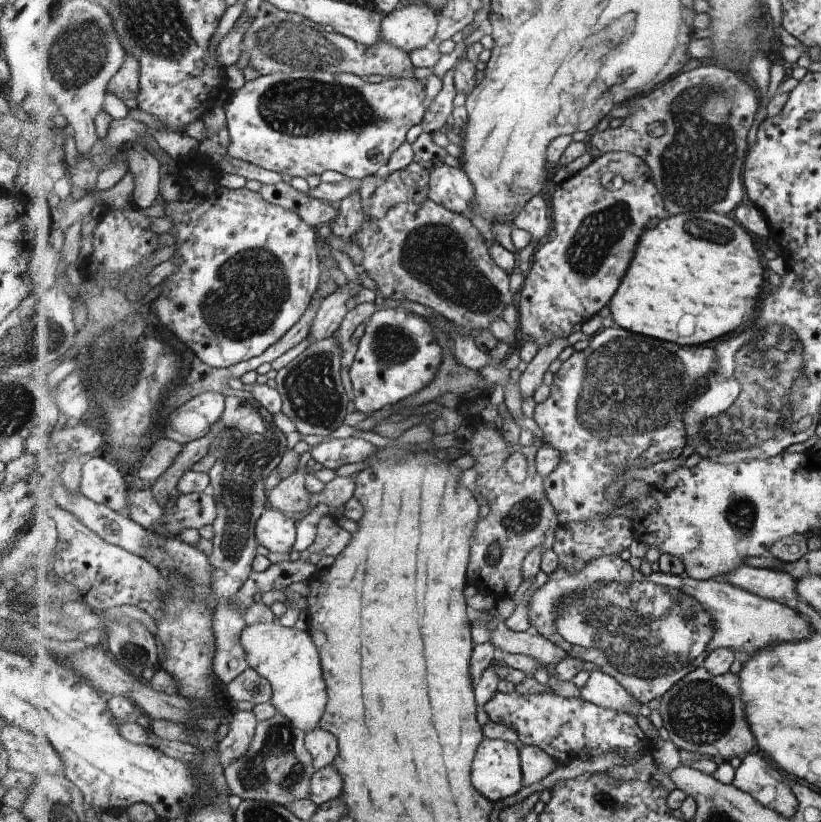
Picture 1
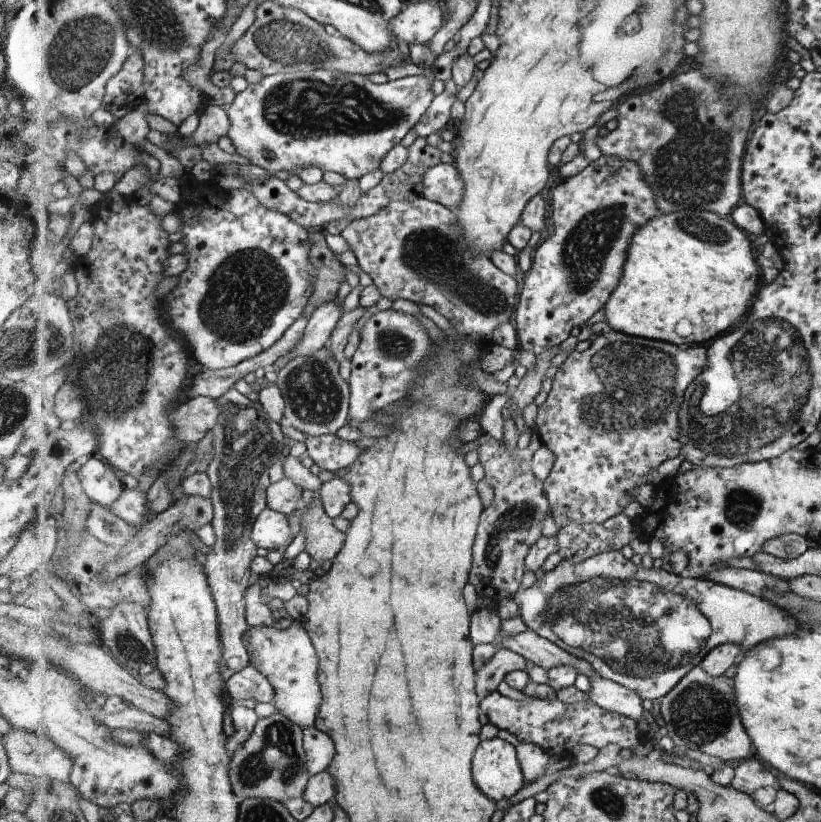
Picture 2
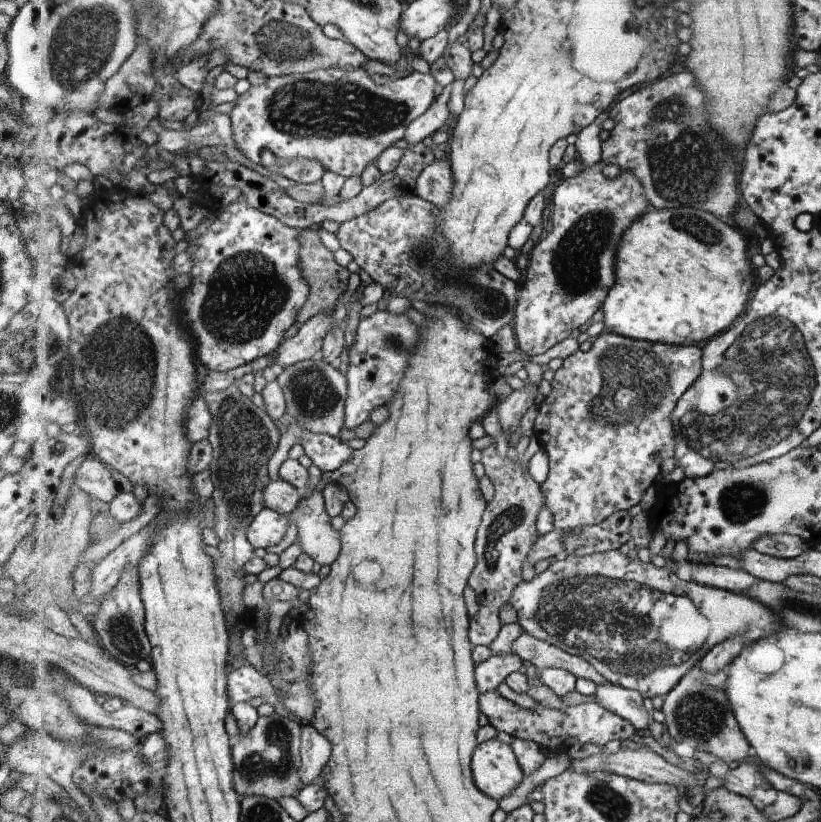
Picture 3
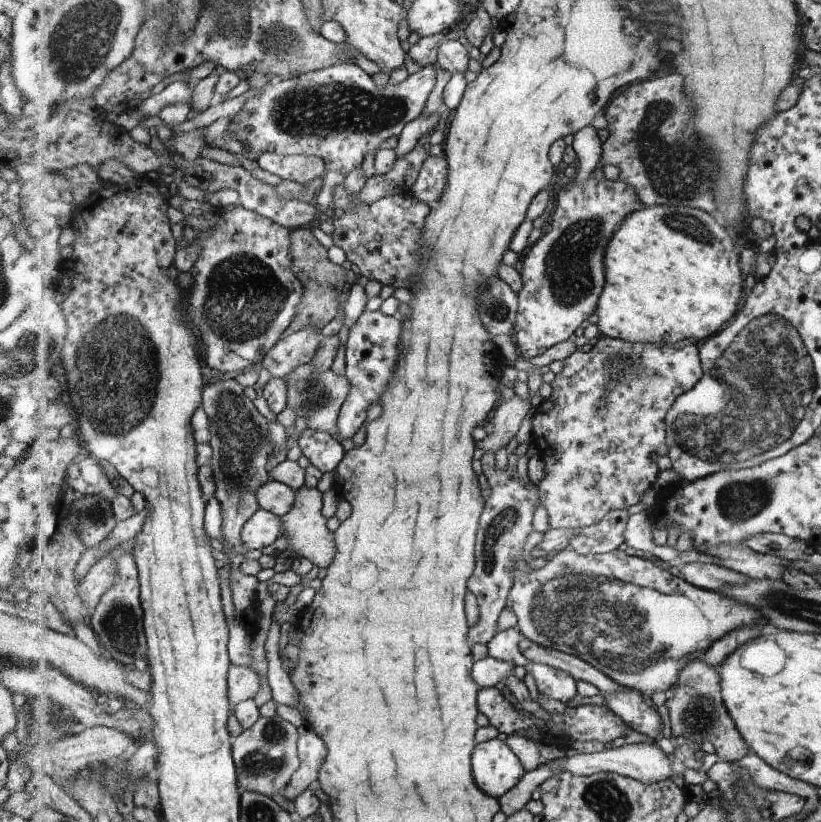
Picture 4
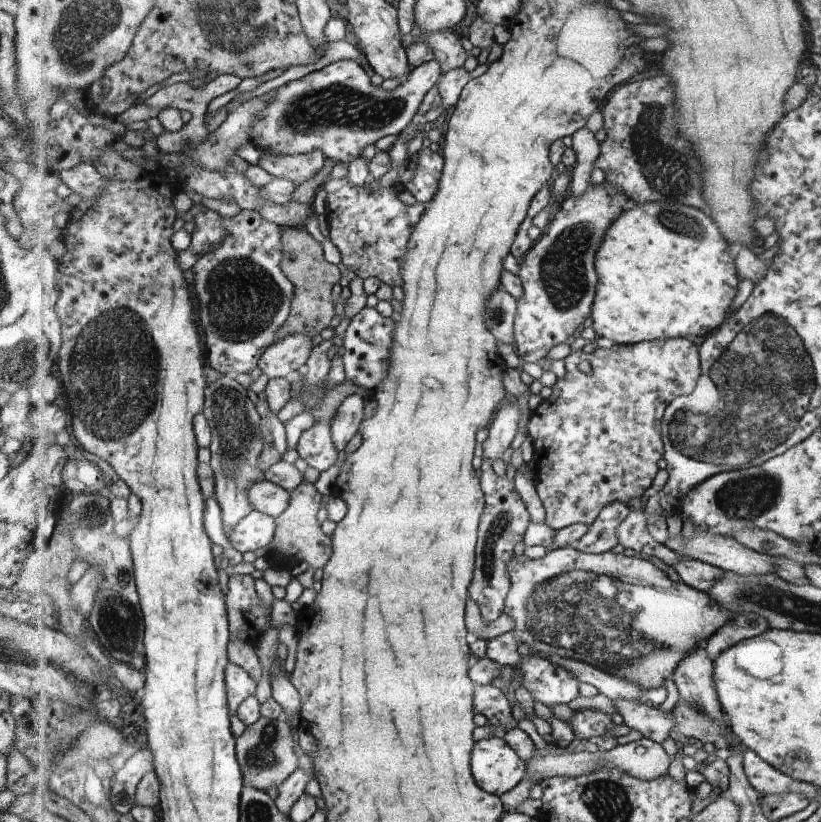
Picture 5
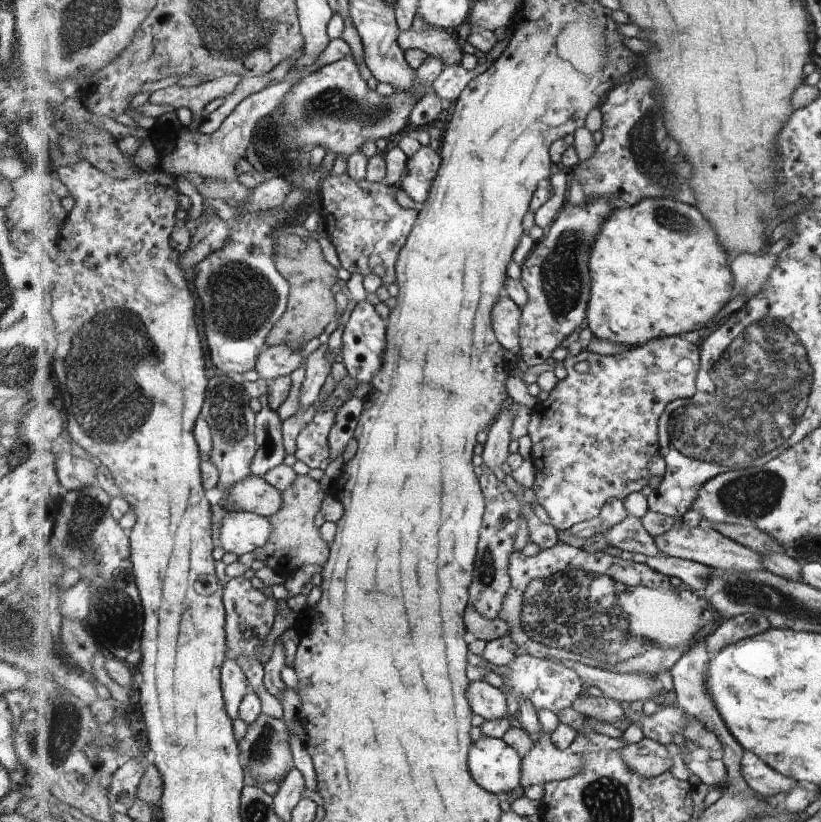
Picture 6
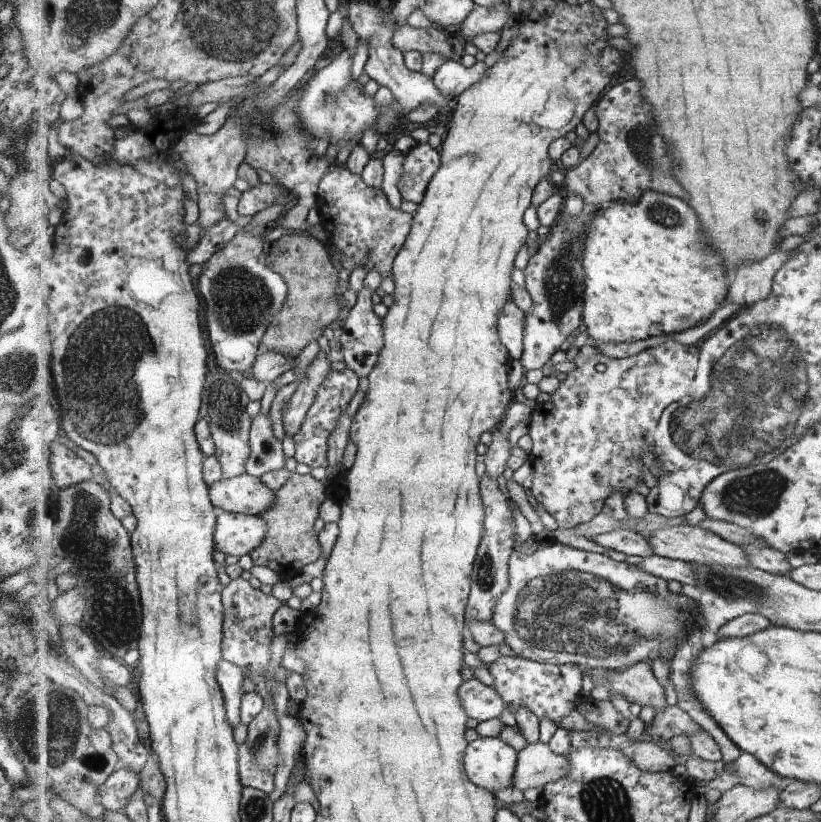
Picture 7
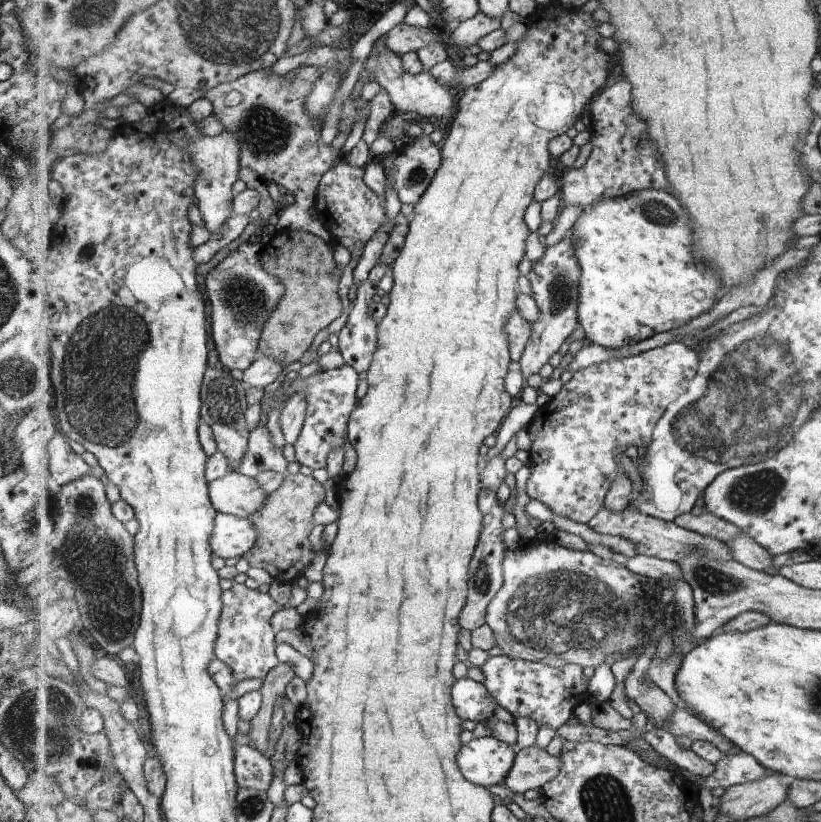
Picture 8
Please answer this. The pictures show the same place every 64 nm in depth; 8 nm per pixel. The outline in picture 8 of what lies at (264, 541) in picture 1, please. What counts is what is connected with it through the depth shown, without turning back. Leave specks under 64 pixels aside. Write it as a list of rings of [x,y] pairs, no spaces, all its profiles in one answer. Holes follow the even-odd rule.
[[[218,513],[213,531],[213,554],[221,558],[240,558],[253,550],[259,538],[259,528],[250,517]]]

